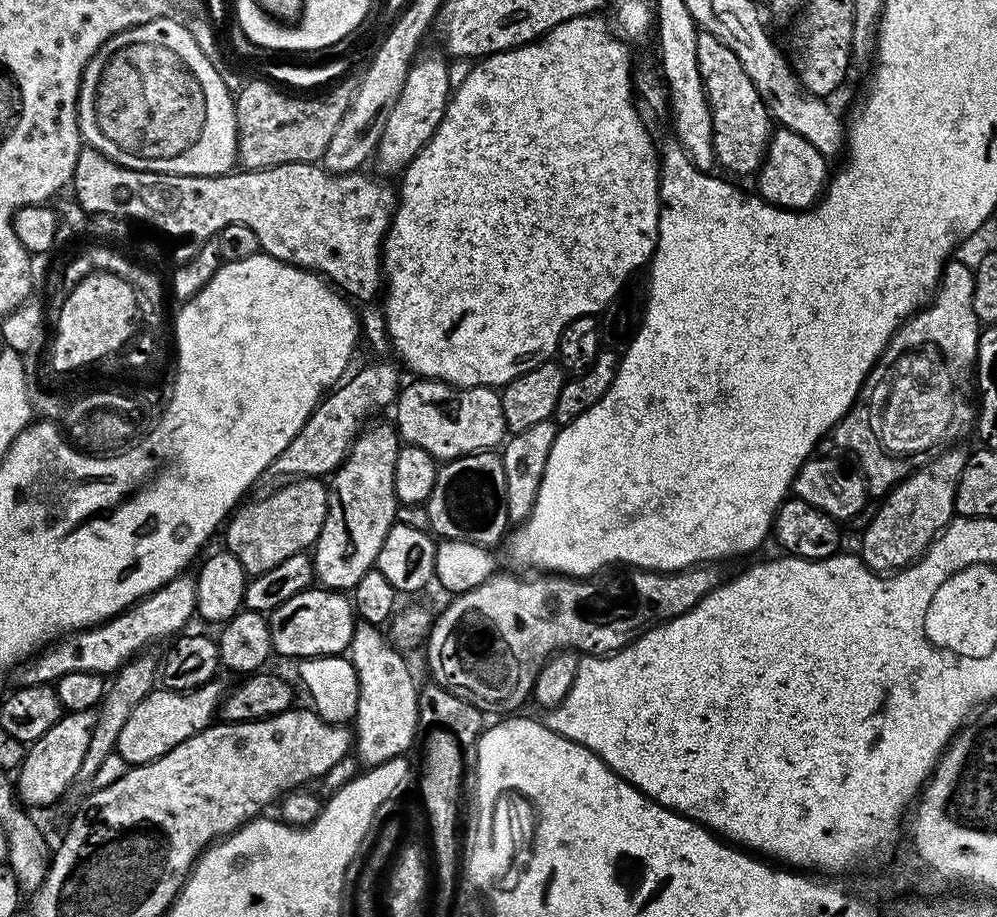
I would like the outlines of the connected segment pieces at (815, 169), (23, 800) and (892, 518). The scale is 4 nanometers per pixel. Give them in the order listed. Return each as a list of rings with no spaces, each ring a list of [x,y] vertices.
[[[777,127],[768,140],[768,148],[764,151],[764,160],[760,163],[760,171],[755,177],[758,195],[766,204],[775,208],[791,208],[803,210],[812,207],[824,194],[830,179],[829,161],[801,134],[788,128]]]
[[[95,711],[68,712],[61,715],[60,720],[54,726],[50,726],[46,734],[42,734],[42,738],[32,743],[25,751],[24,762],[14,780],[21,805],[33,804],[34,807],[40,808],[43,804],[52,804],[72,783],[77,783],[82,758],[86,758],[86,746],[90,746],[95,721]]]
[[[951,448],[944,450],[949,452],[941,451],[933,455],[929,464],[921,463],[879,501],[880,509],[865,526],[864,537],[858,549],[860,559],[871,572],[891,574],[909,568],[927,552],[937,536],[956,516],[958,478],[962,478],[969,453],[960,448]]]

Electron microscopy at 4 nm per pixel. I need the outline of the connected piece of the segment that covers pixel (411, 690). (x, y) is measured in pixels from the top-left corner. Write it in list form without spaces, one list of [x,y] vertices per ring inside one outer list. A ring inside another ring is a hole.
[[[357,619],[348,651],[349,663],[354,666],[359,682],[354,754],[368,768],[405,755],[414,742],[420,723],[418,683],[403,658],[405,655],[381,632],[377,625]]]

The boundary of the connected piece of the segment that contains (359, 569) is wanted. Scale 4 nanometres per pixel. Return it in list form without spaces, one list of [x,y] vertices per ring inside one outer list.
[[[369,423],[353,440],[348,456],[330,477],[326,522],[322,522],[322,530],[310,552],[316,571],[315,579],[329,590],[351,590],[358,582],[362,582],[362,574],[375,569],[378,550],[382,550],[386,534],[390,534],[393,524],[397,523],[398,501],[394,490],[394,462],[398,462],[398,454],[402,447],[400,433],[391,423],[371,424]]]

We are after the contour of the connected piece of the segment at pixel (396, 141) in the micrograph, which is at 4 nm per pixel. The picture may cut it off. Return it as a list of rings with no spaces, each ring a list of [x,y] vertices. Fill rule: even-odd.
[[[443,55],[423,56],[413,63],[406,74],[406,82],[402,82],[398,102],[394,102],[390,118],[386,118],[386,126],[382,130],[382,138],[378,142],[374,157],[377,173],[403,173],[408,164],[430,142],[434,130],[438,130],[444,112],[448,109],[448,102],[454,91],[454,80],[448,77],[449,61]]]

